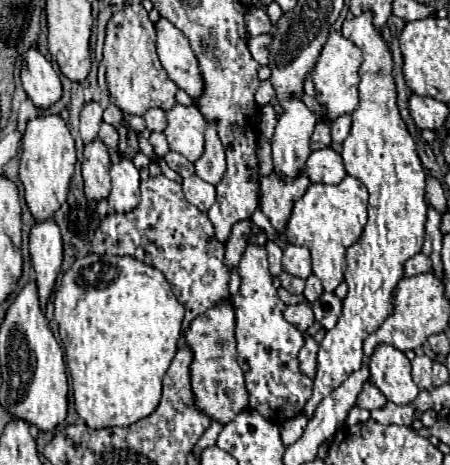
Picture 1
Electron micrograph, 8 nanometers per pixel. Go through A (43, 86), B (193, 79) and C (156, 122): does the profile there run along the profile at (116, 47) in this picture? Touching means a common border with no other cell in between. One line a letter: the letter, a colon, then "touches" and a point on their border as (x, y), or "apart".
A: apart
B: touches (160, 60)
C: touches (153, 107)

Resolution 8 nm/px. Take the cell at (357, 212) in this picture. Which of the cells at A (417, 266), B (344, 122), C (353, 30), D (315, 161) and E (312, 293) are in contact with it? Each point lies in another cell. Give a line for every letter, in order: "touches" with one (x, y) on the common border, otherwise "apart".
A: apart
B: apart
C: touches (363, 227)
D: touches (330, 183)
E: touches (318, 279)

